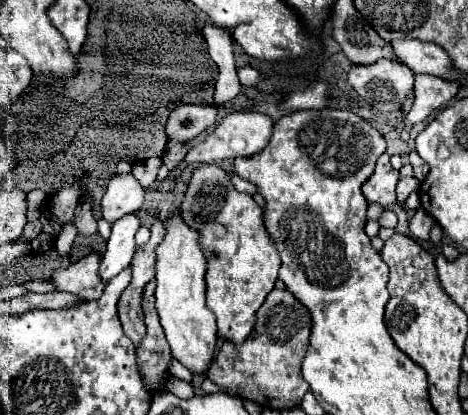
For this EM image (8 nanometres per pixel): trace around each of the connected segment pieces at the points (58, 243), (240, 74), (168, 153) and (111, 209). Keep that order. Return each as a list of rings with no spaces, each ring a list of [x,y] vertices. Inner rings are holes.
[[[65,224],[61,228],[61,232],[55,238],[55,250],[57,250],[59,256],[67,256],[69,254],[75,236],[77,236],[77,226],[75,224]]]
[[[245,66],[245,68],[239,68],[237,70],[237,78],[241,82],[241,86],[255,86],[259,82],[259,72],[253,70],[251,66]]]
[[[170,140],[166,146],[165,154],[162,156],[162,161],[169,171],[172,171],[180,164],[188,151],[185,143]]]
[[[117,174],[107,184],[105,196],[101,200],[103,218],[107,222],[115,222],[117,218],[137,212],[143,204],[145,188],[131,174]]]

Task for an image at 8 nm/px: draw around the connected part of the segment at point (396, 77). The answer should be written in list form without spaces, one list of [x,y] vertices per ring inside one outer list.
[[[387,58],[377,60],[375,64],[369,64],[369,66],[353,66],[349,70],[349,84],[363,100],[367,100],[379,112],[401,112],[403,102],[407,98],[413,98],[413,92],[415,92],[411,70],[405,64],[397,60],[387,60]]]

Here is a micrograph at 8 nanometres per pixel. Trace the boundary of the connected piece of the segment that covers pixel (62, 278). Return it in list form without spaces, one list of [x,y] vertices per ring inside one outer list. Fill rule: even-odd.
[[[89,254],[65,270],[53,272],[51,280],[57,290],[71,292],[83,300],[97,300],[105,290],[105,282],[99,276],[101,254]]]

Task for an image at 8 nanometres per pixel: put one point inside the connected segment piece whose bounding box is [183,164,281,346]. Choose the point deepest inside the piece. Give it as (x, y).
(243, 265)

